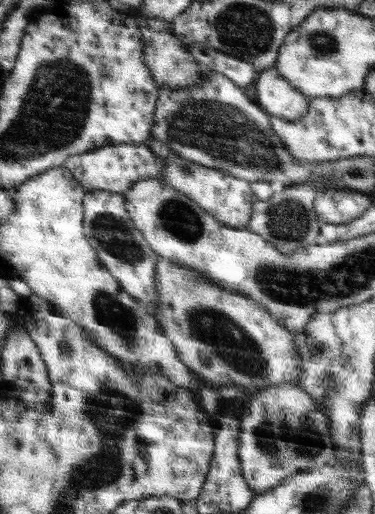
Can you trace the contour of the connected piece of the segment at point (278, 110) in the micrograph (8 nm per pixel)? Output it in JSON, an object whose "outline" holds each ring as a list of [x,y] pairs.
{"outline":[[[263,68],[257,76],[254,84],[255,90],[251,88],[251,92],[255,94],[257,92],[256,100],[259,100],[259,104],[266,108],[272,116],[277,116],[280,120],[296,122],[303,119],[306,113],[309,111],[309,100],[298,89],[295,89],[290,84],[289,80],[285,80],[283,76],[279,76],[277,68]]]}

